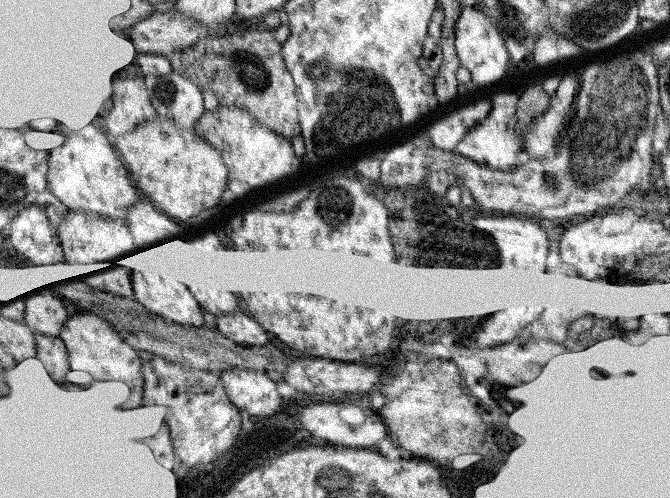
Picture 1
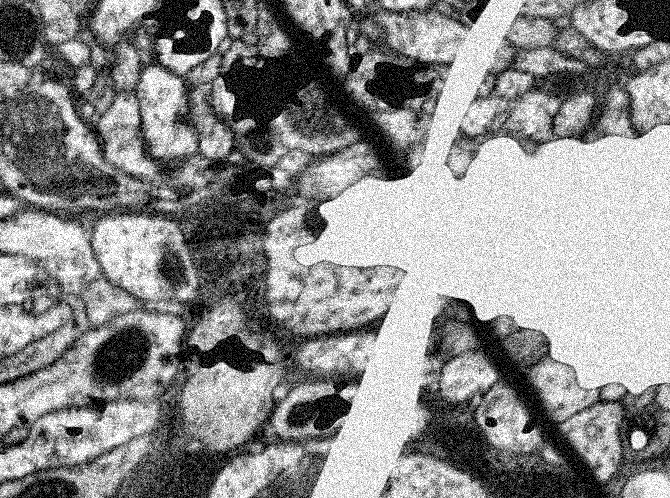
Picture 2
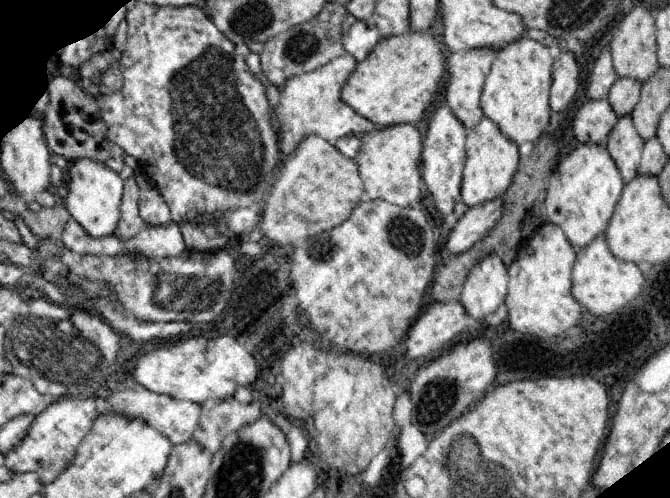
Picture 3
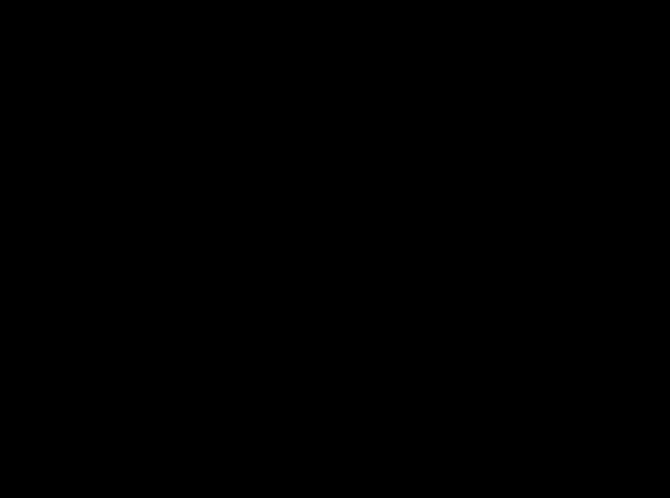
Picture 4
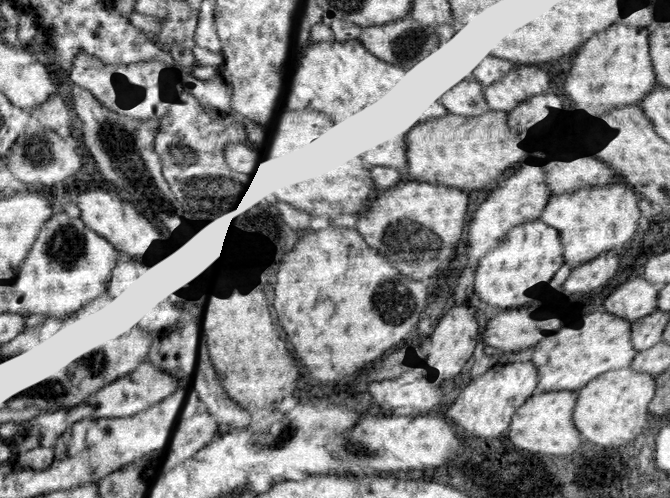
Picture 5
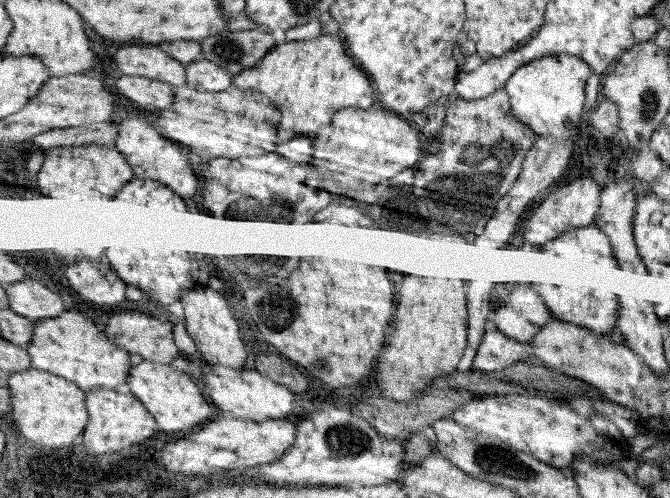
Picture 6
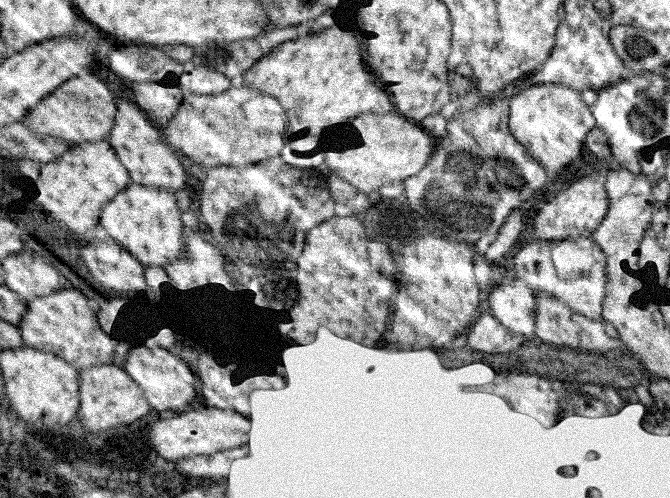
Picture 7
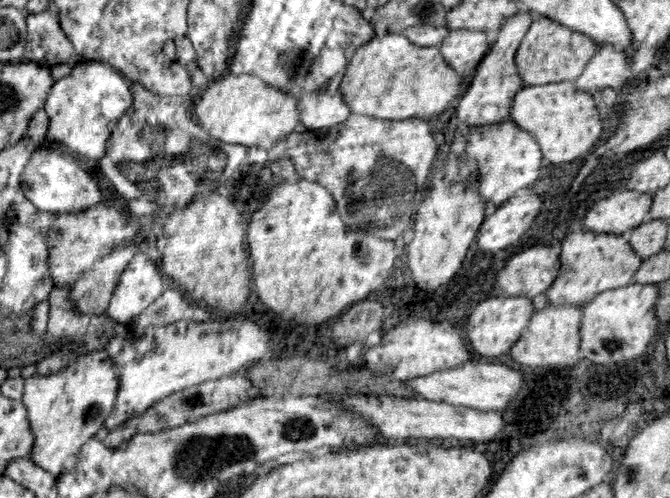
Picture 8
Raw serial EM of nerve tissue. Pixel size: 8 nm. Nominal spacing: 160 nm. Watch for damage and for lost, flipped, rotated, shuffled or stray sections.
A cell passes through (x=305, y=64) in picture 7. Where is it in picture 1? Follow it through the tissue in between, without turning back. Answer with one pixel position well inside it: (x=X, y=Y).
(x=252, y=157)

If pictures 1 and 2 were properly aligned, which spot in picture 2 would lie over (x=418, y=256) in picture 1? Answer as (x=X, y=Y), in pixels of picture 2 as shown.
(x=234, y=271)

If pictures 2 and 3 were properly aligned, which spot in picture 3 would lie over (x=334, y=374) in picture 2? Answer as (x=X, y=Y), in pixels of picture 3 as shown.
(x=428, y=358)

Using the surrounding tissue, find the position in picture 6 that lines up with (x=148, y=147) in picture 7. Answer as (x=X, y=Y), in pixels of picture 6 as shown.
(x=149, y=133)

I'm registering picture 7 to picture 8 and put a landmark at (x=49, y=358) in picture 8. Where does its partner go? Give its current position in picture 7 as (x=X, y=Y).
(x=602, y=377)

